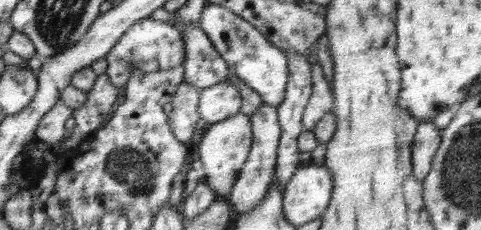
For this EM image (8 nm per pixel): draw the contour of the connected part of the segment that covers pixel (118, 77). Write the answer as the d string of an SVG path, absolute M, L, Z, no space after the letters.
M151 17L137 21L125 34L117 41L117 43L111 48L111 51L104 57L107 60L108 66L106 74L109 81L115 84L117 89L121 89L123 93L123 87L127 85L127 80L131 76L131 70L137 68L143 70L143 73L150 74L154 71L161 71L171 69L171 67L177 67L181 65L186 59L185 42L182 39L182 33L178 27L175 27L173 23L165 21L155 21Z

